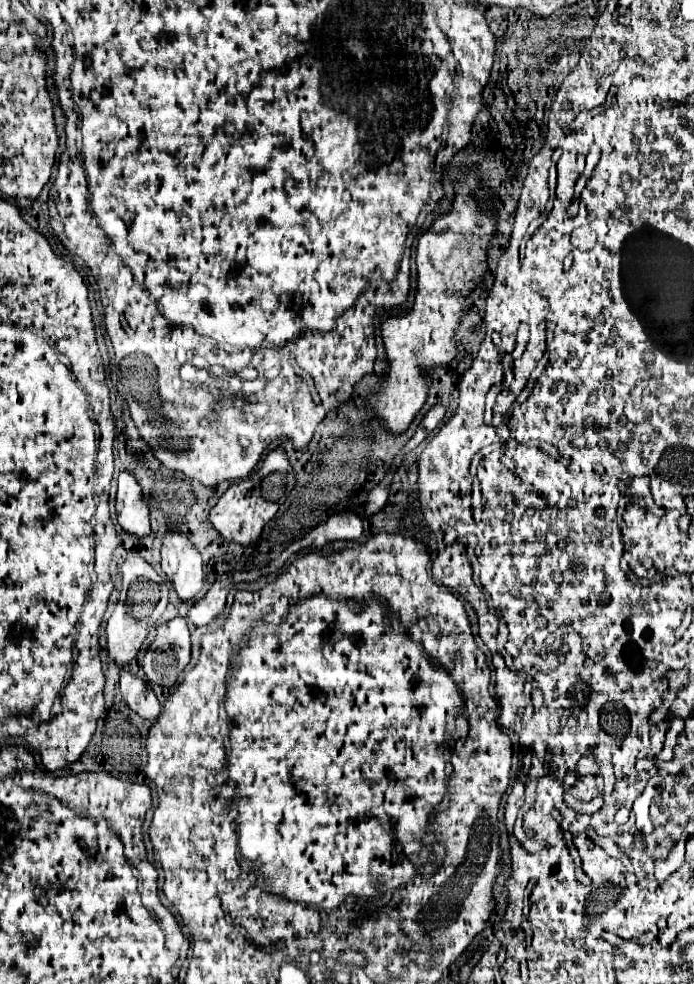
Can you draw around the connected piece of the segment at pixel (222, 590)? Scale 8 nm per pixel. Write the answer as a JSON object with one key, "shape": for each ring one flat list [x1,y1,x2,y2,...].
{"shape":[[215,581,211,585,211,589,207,591,207,595,203,599,199,599,187,613,187,619,193,625,207,625,211,623,215,617,219,617,225,609,225,599,227,599,227,587,221,581]]}

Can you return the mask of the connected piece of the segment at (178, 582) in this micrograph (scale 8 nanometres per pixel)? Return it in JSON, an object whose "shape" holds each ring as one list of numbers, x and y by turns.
{"shape":[[165,533,161,545,161,567,183,601,193,599,203,587,201,555,185,533]]}

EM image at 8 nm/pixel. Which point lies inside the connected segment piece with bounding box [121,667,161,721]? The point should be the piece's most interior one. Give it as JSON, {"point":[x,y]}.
{"point":[138,695]}

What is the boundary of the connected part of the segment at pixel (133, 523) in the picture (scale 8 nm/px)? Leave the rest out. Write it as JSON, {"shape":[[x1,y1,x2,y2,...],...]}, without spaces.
{"shape":[[129,471,119,473,119,491,117,491,117,519,123,531,137,537,151,533,149,529,149,505,143,497,143,489,137,483,135,475]]}

